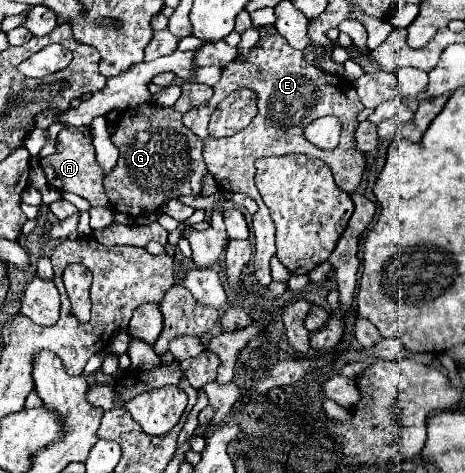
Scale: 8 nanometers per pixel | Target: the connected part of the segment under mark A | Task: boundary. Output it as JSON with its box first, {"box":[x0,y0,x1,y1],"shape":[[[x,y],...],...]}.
{"box":[41,127,109,207],"shape":[[[67,127],[59,133],[59,143],[57,143],[57,151],[45,159],[41,159],[41,167],[45,171],[47,183],[57,189],[57,191],[69,191],[69,193],[77,193],[79,197],[87,199],[93,207],[99,205],[109,205],[109,199],[105,195],[103,189],[103,177],[101,177],[101,169],[97,169],[97,161],[95,161],[95,149],[91,143],[91,131],[89,127],[85,129],[77,129],[77,127]]]}

